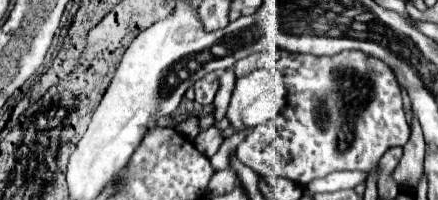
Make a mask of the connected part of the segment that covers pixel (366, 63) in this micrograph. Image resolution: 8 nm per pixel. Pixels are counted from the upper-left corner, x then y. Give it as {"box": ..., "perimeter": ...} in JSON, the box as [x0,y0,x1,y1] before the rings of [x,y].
{"box":[237,50,409,184],"perimeter":[[[279,50],[277,52],[277,60],[279,60],[279,72],[283,74],[285,78],[285,86],[289,90],[287,94],[287,108],[285,112],[273,120],[279,112],[281,112],[281,106],[283,104],[251,104],[247,106],[247,110],[243,110],[243,124],[245,126],[255,126],[255,130],[237,146],[237,158],[251,166],[255,172],[259,172],[261,176],[283,176],[283,178],[289,178],[293,182],[299,182],[299,184],[307,184],[315,178],[323,178],[335,170],[363,170],[363,172],[369,172],[377,160],[385,154],[385,150],[389,150],[391,146],[403,146],[409,138],[409,124],[405,120],[405,112],[403,112],[403,104],[401,104],[401,88],[399,84],[395,82],[395,74],[391,72],[391,68],[383,62],[379,62],[379,58],[371,58],[369,54],[363,54],[361,50],[345,50],[345,52],[339,52],[335,56],[313,56],[313,54],[291,54],[287,50]]]}

